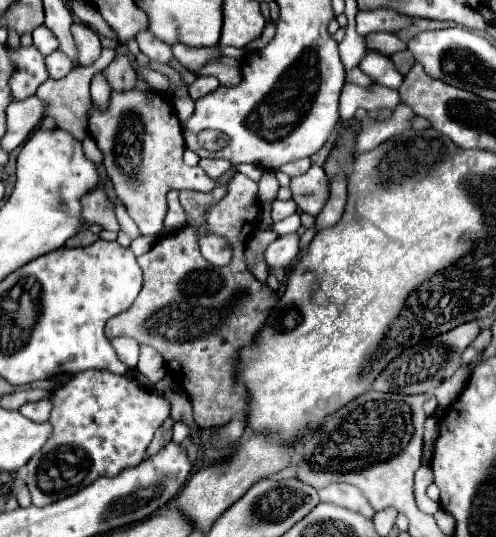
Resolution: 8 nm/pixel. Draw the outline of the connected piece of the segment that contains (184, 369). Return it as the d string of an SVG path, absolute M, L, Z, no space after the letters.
M235 174L229 182L229 192L219 202L209 206L205 212L207 232L221 234L225 240L229 240L229 246L233 248L231 264L213 266L201 256L199 230L195 226L185 226L179 232L167 234L149 252L137 258L137 264L143 270L143 288L135 298L133 306L121 316L111 318L105 326L105 336L109 340L127 336L133 338L137 344L155 348L163 356L163 360L171 370L171 376L177 378L181 390L185 390L187 396L191 398L193 418L201 428L223 426L231 422L233 416L241 416L245 412L249 396L245 384L237 378L239 352L257 338L257 332L261 332L263 324L267 322L267 316L277 304L277 296L269 290L267 284L261 284L253 278L243 258L243 246L249 234L253 234L255 230L257 216L259 216L257 182L249 180L243 174Z

